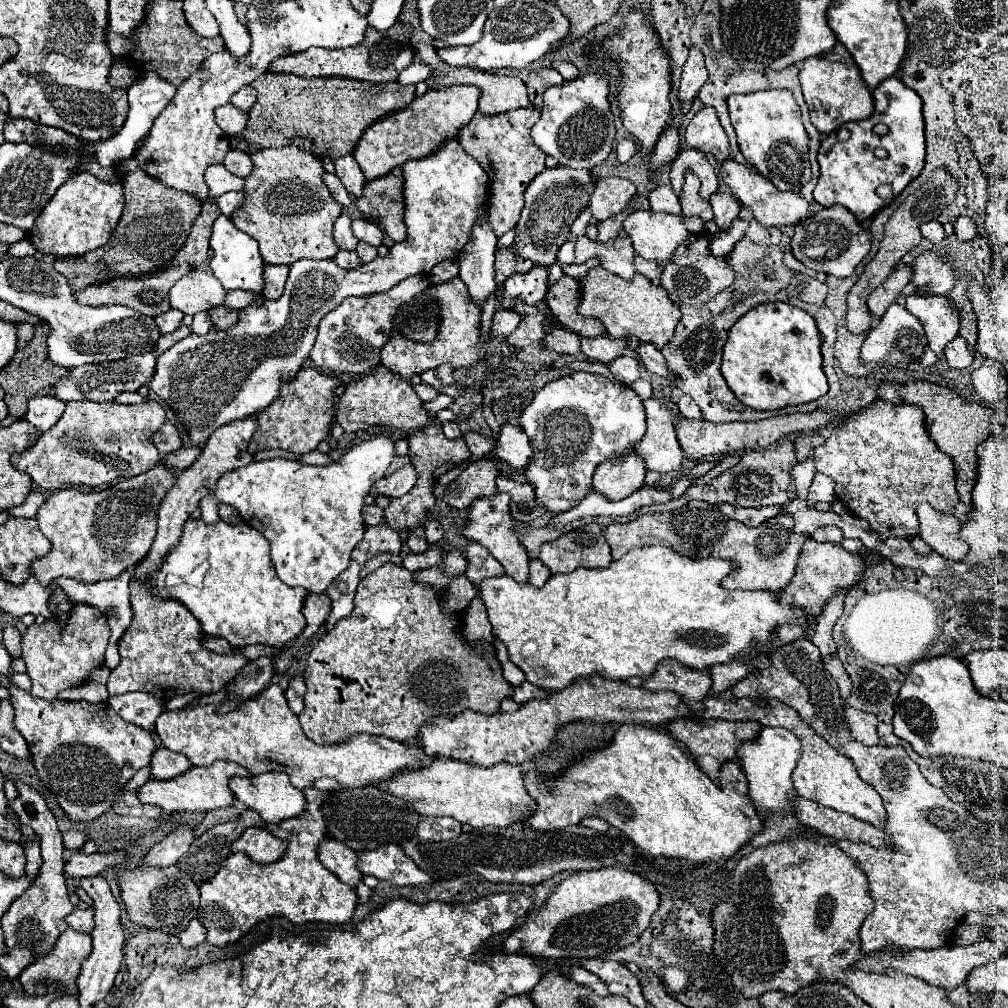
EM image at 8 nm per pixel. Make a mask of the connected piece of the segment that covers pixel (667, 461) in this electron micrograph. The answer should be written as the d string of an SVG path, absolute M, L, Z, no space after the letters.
M646 399L646 423L648 429L644 439L636 445L636 453L644 459L648 471L670 473L680 469L684 463L684 453L676 439L674 417L670 409L660 399Z

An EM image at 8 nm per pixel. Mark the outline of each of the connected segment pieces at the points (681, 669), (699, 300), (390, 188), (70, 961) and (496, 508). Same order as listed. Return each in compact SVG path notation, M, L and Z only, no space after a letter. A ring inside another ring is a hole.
M662 661L656 673L644 681L648 691L674 691L692 711L704 711L704 697L710 693L710 671L696 671L678 661Z
M706 231L702 233L690 233L688 241L684 241L684 245L680 245L676 249L676 253L672 255L672 259L666 263L660 283L662 287L668 291L670 299L686 305L704 305L708 303L712 297L716 297L720 291L724 291L726 287L732 285L734 281L734 269L728 265L726 257L714 257L708 251L708 243L710 243L710 235Z
M392 169L388 175L368 181L362 189L360 199L356 201L364 217L384 227L392 241L404 241L407 236L402 183L402 169Z
M68 929L56 941L52 951L26 967L18 979L30 993L36 991L36 985L44 981L74 987L80 975L80 965L88 957L88 953L92 953L90 933L76 933L74 929Z
M496 493L490 499L478 499L470 505L468 513L468 527L460 529L460 533L480 545L484 545L506 569L506 575L510 575L518 583L528 583L528 555L526 549L520 545L518 535L514 533L514 525L510 521L510 509L508 509L510 497L506 493Z

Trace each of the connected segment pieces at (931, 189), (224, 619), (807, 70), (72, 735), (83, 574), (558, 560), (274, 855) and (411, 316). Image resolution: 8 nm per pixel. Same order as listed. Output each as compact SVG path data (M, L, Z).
M938 169L932 173L932 177L928 179L928 183L924 183L920 189L916 189L912 195L906 197L906 201L892 213L890 221L884 227L884 239L880 241L880 249L874 255L874 259L864 267L864 273L860 275L860 279L852 285L850 293L848 293L848 315L846 315L846 327L852 333L866 333L870 331L872 319L870 319L870 309L866 307L866 297L880 285L886 281L888 273L892 271L892 267L908 253L912 251L920 241L922 241L922 233L920 233L920 225L928 223L932 219L938 219L938 215L942 213L942 209L954 199L956 195L956 179L946 173L944 169Z
M186 521L182 539L178 547L168 553L162 569L152 575L150 585L156 589L158 597L172 597L184 603L190 613L200 621L200 627L206 635L224 637L232 647L242 649L252 643L270 645L282 649L286 641L294 639L304 629L302 603L306 599L306 589L288 587L280 581L270 561L270 549L264 535L252 527L238 527L218 521L214 525L206 525L204 521Z
M836 43L828 53L808 57L800 69L800 83L806 105L810 109L810 121L824 135L836 131L848 121L868 119L874 111L872 93L866 87L858 67L854 65L852 55L848 53L848 49L844 49L842 43Z
M10 687L8 691L12 695L10 703L16 711L14 727L26 739L42 783L50 793L56 795L58 803L72 821L92 821L110 811L112 803L122 795L124 785L134 777L138 769L150 763L152 753L156 751L152 733L124 721L108 703L92 705L88 701L44 701L16 687Z
M158 463L154 469L118 485L98 491L82 493L76 487L54 493L38 509L38 527L50 539L52 549L48 555L32 563L32 573L42 585L56 577L70 577L82 583L96 583L102 579L118 577L120 573L136 567L150 551L156 537L158 505L166 497L178 473L164 469Z
M592 523L562 535L552 543L544 543L540 561L552 573L570 573L578 567L608 567L612 563L612 555L604 531Z
M250 827L232 843L232 851L246 853L254 863L274 863L276 859L284 857L286 841L274 837L264 827Z
M426 291L418 293L412 301L404 303L392 325L392 333L398 333L410 341L432 343L440 331L440 305Z

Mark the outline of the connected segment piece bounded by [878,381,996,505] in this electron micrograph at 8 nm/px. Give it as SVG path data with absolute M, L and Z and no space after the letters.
M884 381L878 387L878 397L890 403L914 403L920 405L926 419L926 429L932 441L938 445L942 453L948 453L954 459L956 467L956 489L960 501L972 503L970 493L976 481L976 447L990 437L990 429L996 427L996 413L990 407L982 407L978 403L968 403L958 397L952 389L928 383L928 381L912 381L906 385Z

